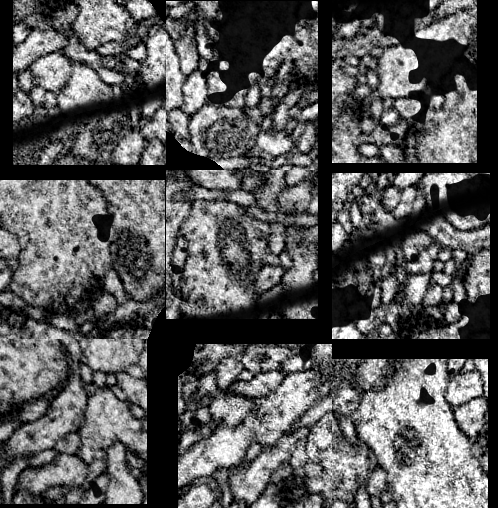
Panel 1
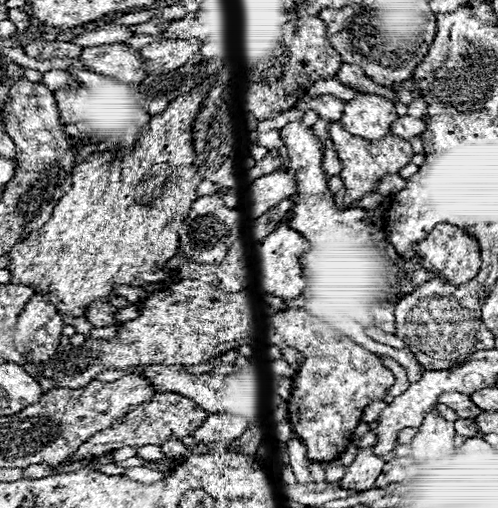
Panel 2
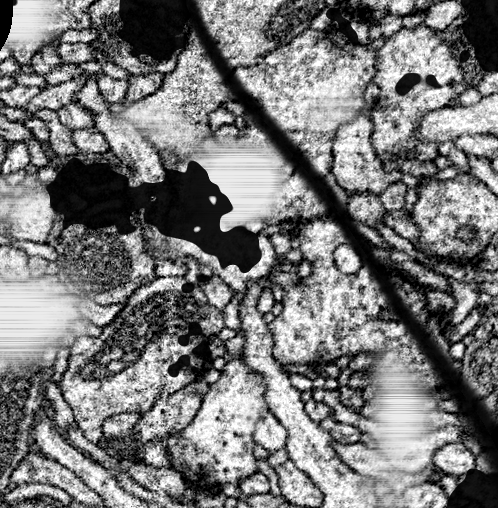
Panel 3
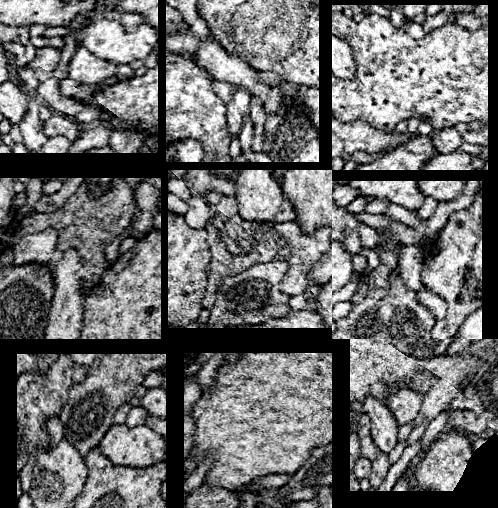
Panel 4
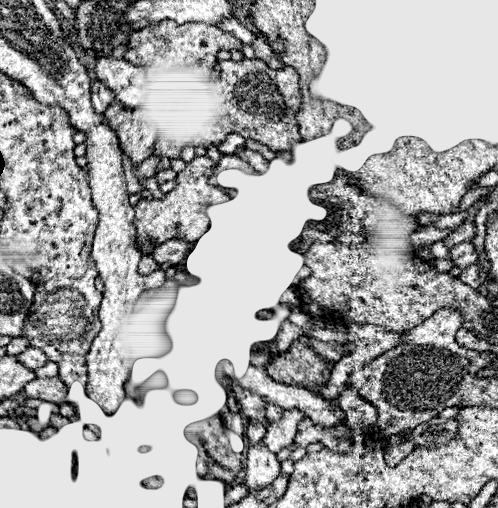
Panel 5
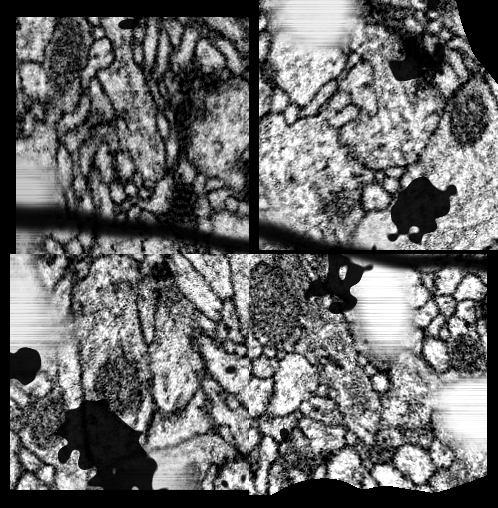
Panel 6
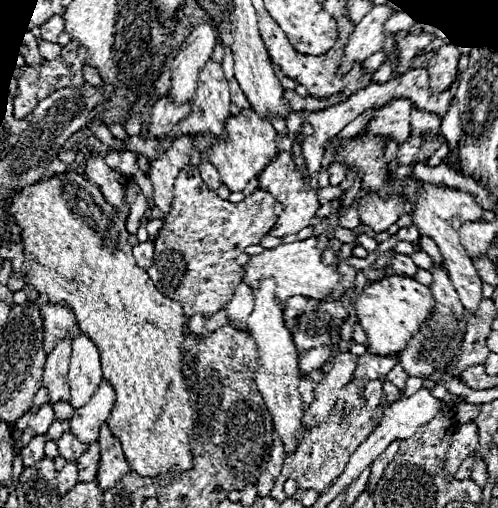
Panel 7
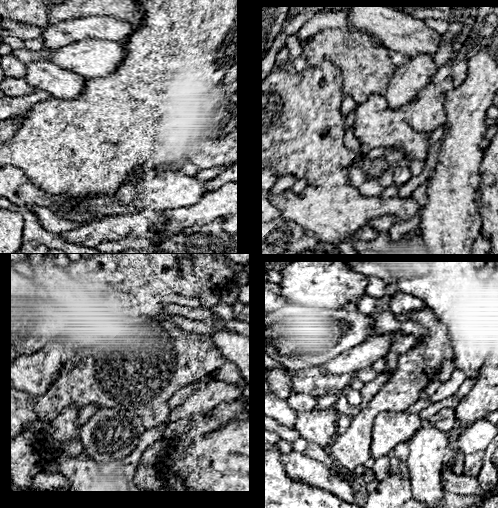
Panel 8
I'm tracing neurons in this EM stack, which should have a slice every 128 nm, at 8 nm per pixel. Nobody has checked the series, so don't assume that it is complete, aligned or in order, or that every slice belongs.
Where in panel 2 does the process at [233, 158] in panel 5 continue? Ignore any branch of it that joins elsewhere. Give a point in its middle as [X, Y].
[269, 191]

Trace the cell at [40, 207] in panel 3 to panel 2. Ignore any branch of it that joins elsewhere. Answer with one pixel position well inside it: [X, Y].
[37, 332]

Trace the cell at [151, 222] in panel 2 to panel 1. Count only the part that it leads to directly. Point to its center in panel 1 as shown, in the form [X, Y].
[159, 238]

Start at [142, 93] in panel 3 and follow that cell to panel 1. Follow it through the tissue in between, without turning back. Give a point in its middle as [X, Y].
[469, 418]

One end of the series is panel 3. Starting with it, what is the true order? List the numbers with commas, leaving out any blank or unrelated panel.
3, 1, 6, 7, 8, 5, 4, 2

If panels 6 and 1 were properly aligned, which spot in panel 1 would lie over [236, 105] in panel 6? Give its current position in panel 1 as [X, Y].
[39, 390]

